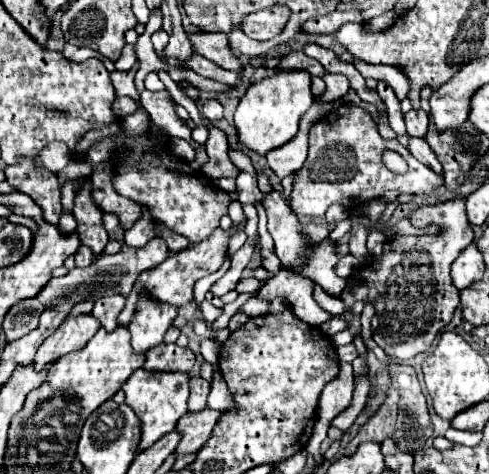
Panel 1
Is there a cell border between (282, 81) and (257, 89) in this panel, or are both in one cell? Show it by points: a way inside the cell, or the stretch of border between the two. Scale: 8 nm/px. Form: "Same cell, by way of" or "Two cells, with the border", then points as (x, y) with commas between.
Same cell, by way of (270, 86)

